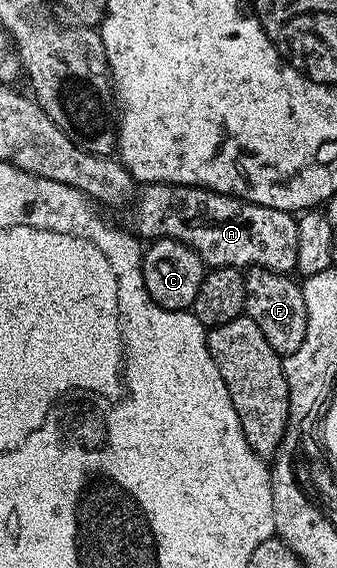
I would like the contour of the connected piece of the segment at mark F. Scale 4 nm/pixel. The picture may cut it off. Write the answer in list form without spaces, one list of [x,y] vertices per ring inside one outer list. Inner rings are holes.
[[[252,267],[243,276],[245,281],[245,313],[253,321],[257,321],[257,329],[265,333],[265,341],[273,345],[280,357],[293,354],[301,349],[301,341],[305,341],[307,328],[307,310],[302,286],[291,280],[290,274],[281,271],[270,271],[264,267]]]

